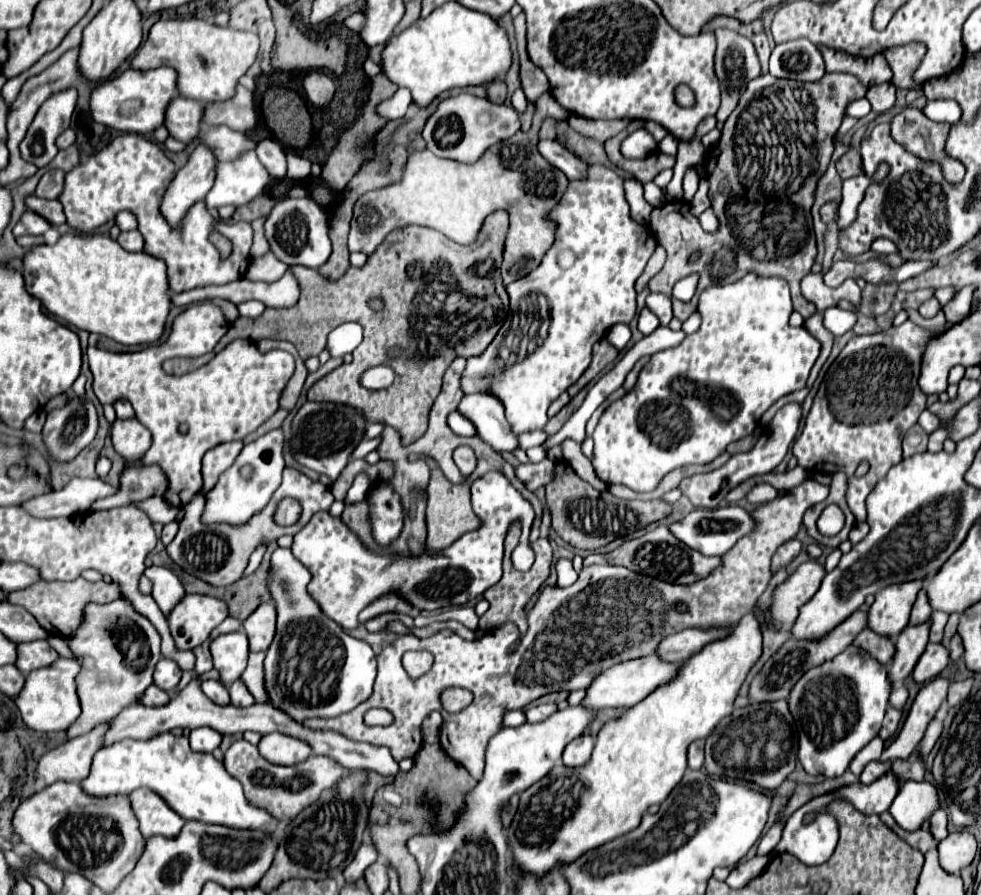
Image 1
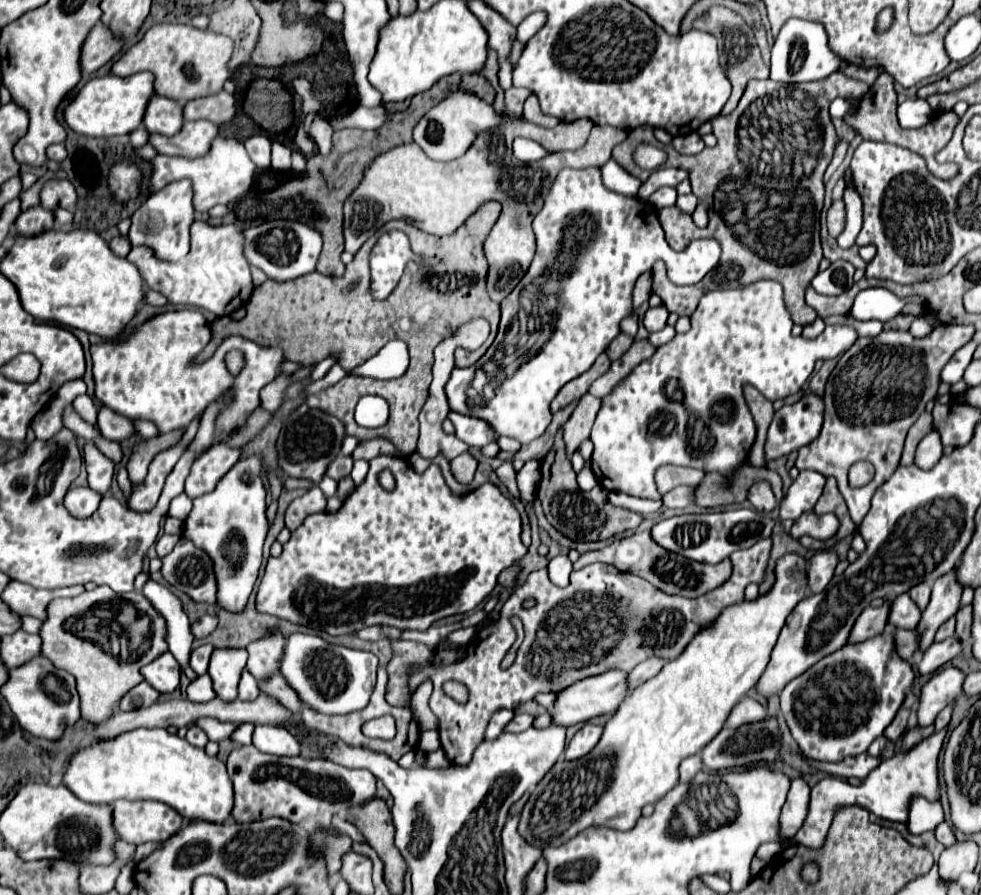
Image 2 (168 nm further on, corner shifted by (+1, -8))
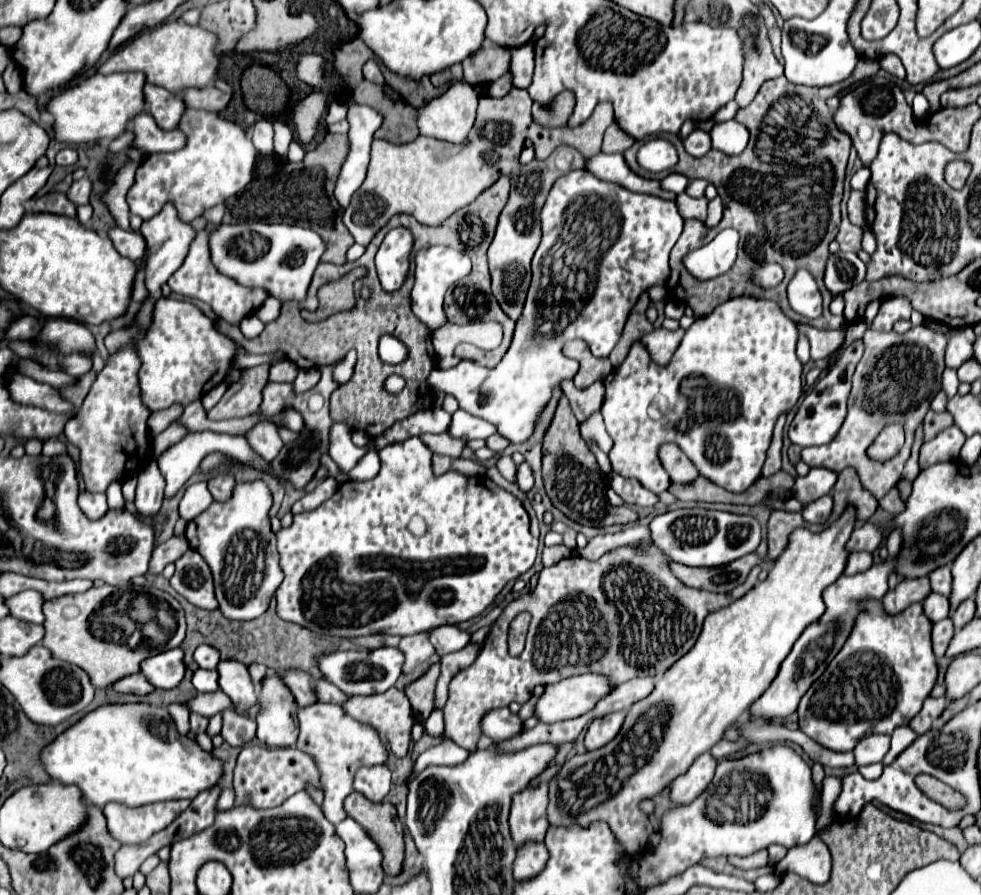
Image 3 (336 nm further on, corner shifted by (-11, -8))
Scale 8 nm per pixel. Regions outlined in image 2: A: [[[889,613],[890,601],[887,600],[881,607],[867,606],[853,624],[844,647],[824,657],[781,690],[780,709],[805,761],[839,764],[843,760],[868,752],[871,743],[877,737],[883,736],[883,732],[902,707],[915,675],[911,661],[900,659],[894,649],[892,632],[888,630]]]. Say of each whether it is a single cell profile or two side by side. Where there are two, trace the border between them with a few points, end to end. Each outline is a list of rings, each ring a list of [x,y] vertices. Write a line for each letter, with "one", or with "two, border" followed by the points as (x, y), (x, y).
A: two, border (887, 630), (867, 640), (847, 644)

